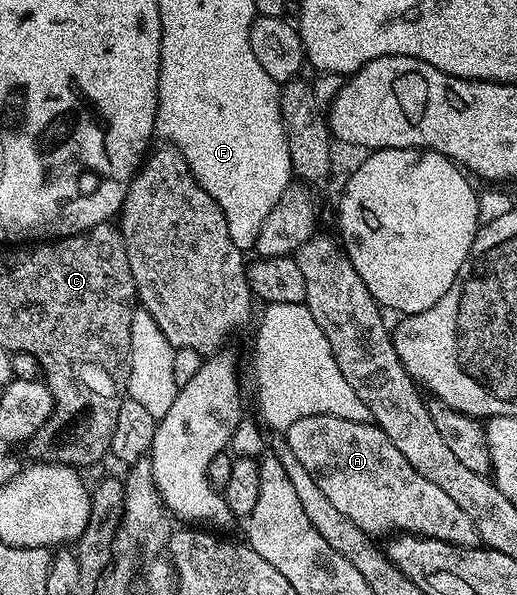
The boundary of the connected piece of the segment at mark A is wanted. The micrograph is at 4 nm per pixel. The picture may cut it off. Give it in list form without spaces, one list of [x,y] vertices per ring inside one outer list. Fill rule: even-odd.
[[[317,415],[316,417],[304,417],[296,421],[284,433],[284,442],[296,453],[296,461],[312,473],[312,481],[320,485],[320,490],[340,513],[347,515],[361,531],[365,531],[371,537],[382,535],[385,531],[405,533],[407,535],[420,535],[423,539],[439,539],[445,543],[455,543],[457,547],[476,547],[480,540],[478,530],[472,525],[468,513],[440,489],[440,485],[432,485],[428,477],[424,477],[388,441],[388,437],[373,422],[357,423],[356,421],[344,421],[340,417],[331,415]]]

